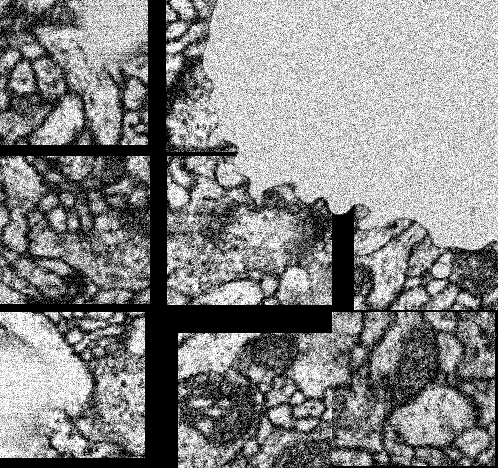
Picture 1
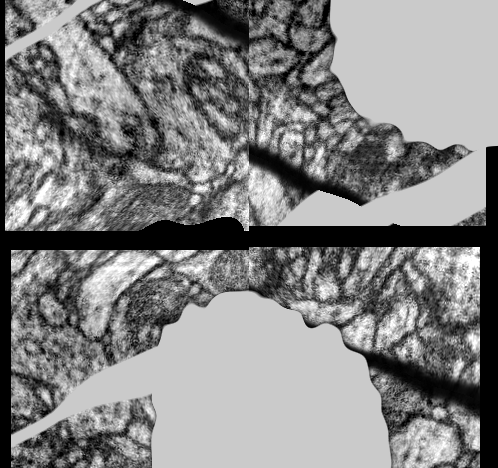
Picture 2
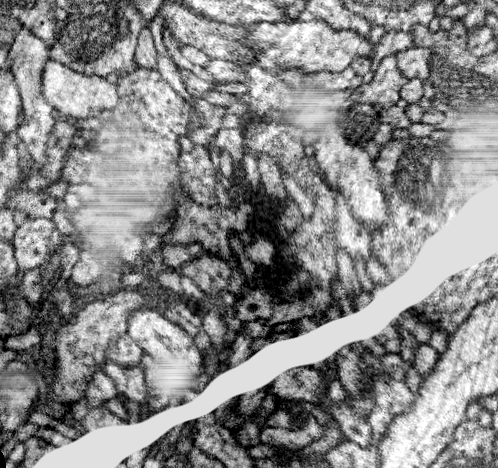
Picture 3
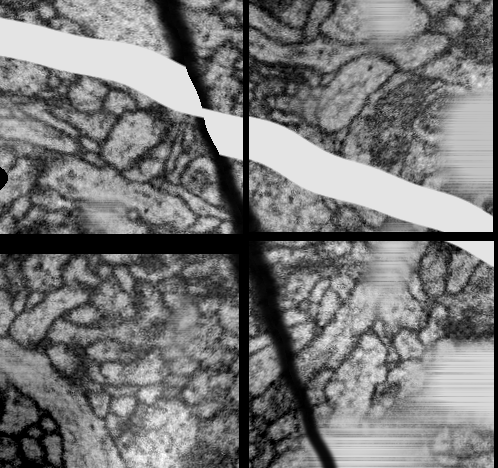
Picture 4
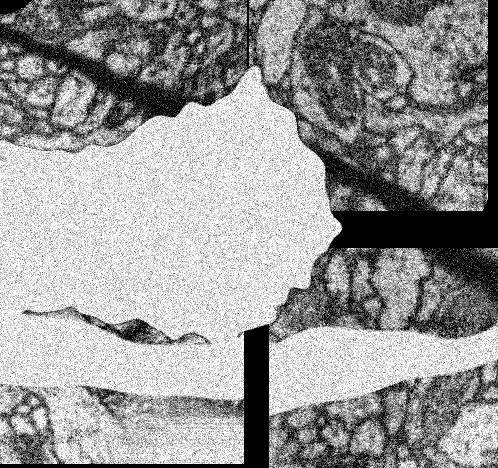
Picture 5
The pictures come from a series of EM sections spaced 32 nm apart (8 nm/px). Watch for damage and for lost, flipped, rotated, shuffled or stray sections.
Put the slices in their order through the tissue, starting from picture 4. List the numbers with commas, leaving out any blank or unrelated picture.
4, 5, 3, 2, 1

